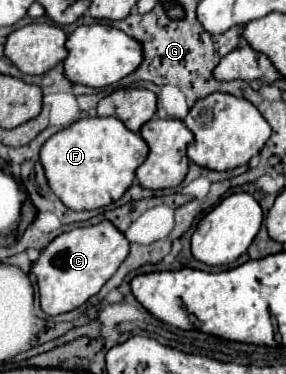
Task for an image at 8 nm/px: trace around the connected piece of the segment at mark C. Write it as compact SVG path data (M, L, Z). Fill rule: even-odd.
M100 221L98 225L72 229L58 235L32 263L32 273L38 279L40 309L46 315L60 315L86 303L114 275L114 271L126 259L128 249L130 243L126 241L124 233L118 231L110 221Z

